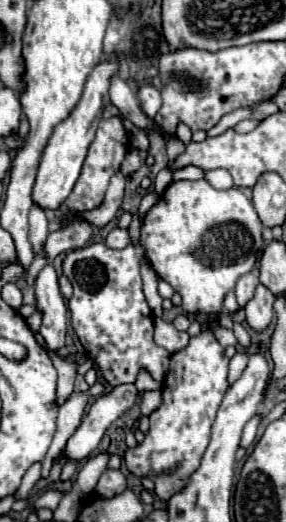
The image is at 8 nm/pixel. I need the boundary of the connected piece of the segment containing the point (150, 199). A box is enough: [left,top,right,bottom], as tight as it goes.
[137,190,159,222]

